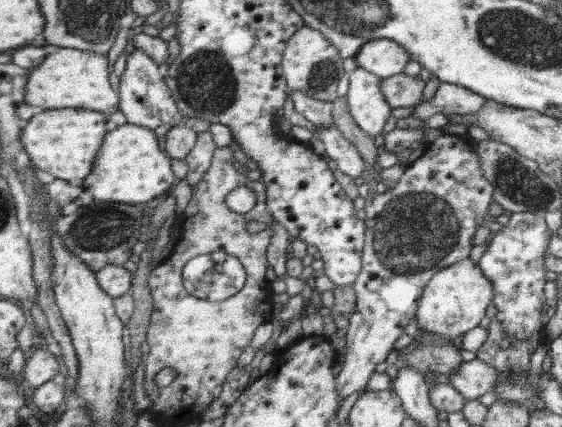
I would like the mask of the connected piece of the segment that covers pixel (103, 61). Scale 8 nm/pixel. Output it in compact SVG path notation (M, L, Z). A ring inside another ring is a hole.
M59 47L51 49L39 65L29 68L24 103L46 109L82 108L106 115L119 110L120 97L109 82L106 54Z

